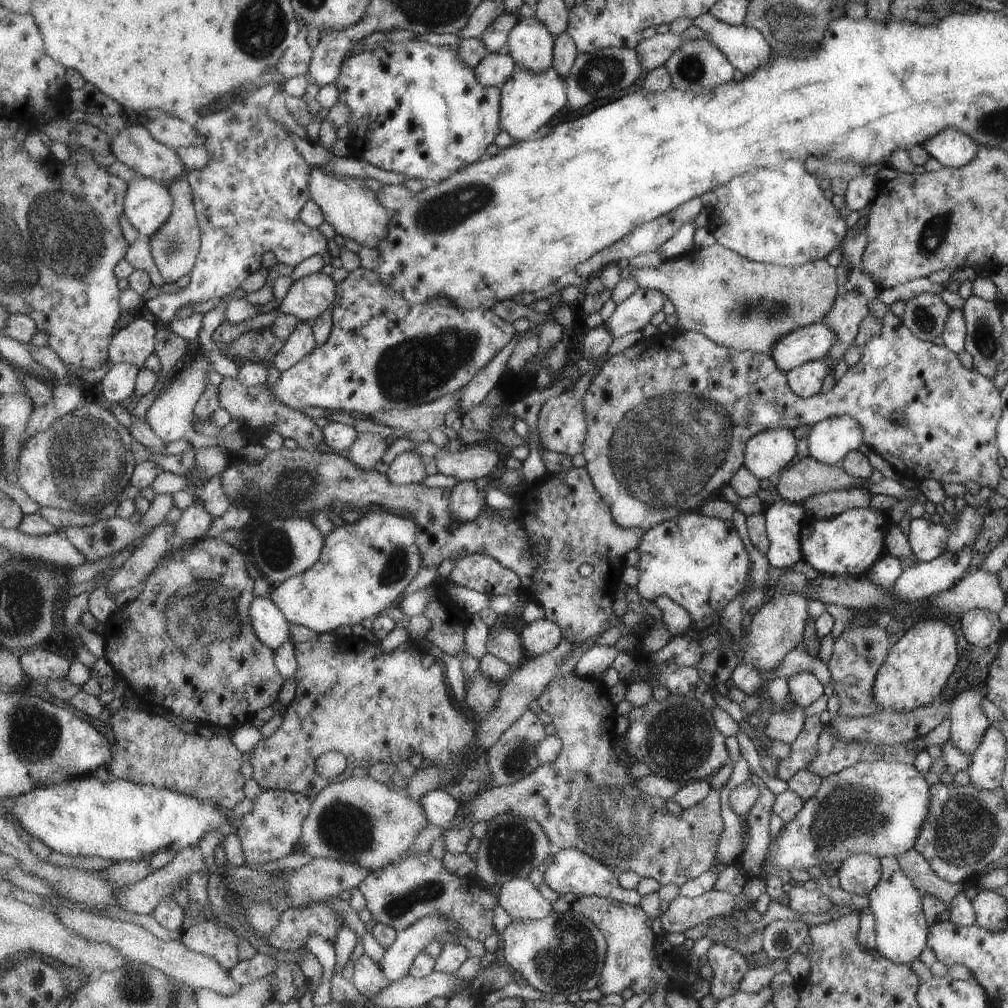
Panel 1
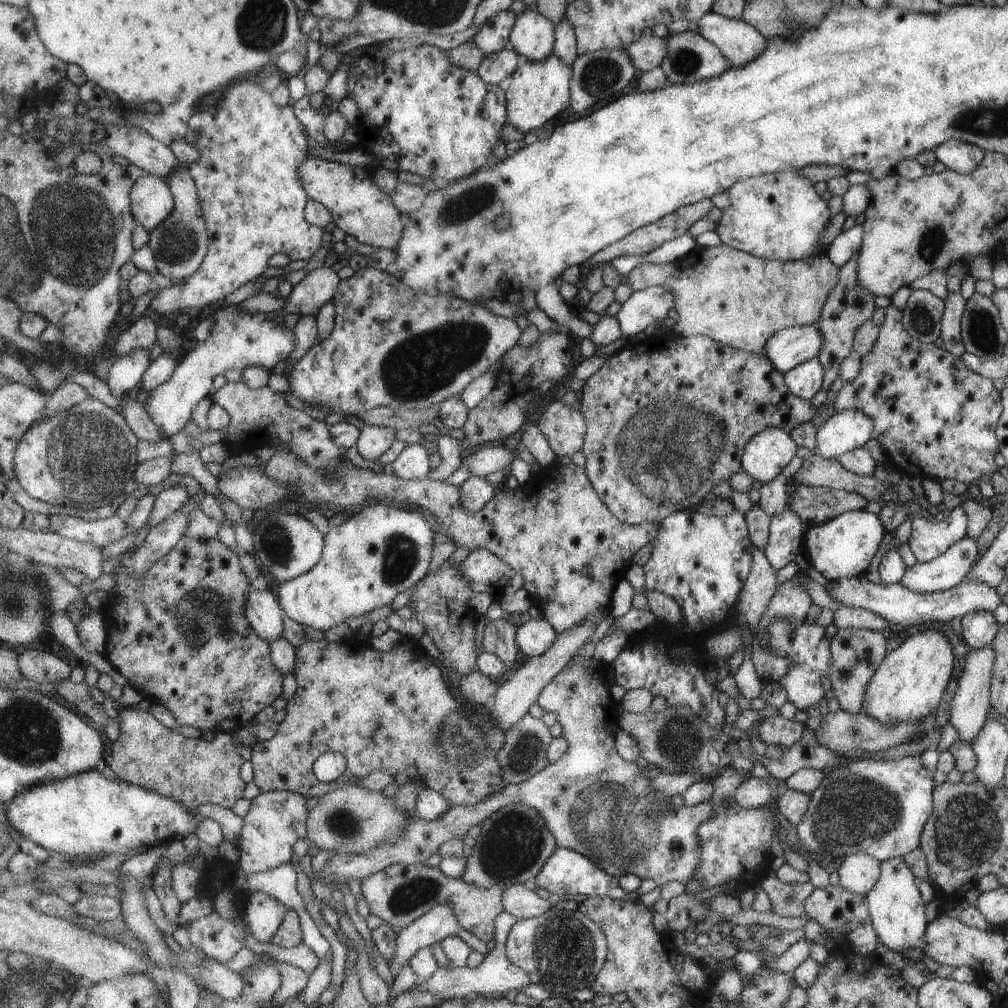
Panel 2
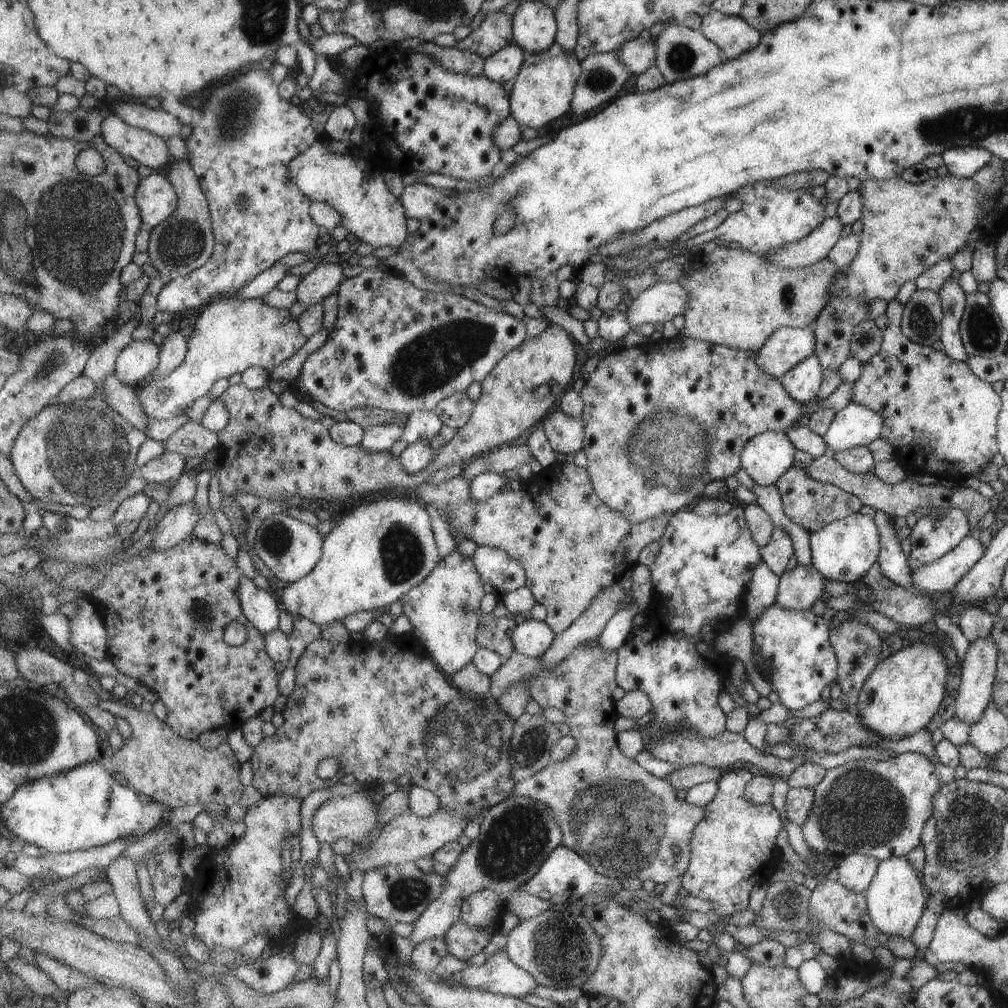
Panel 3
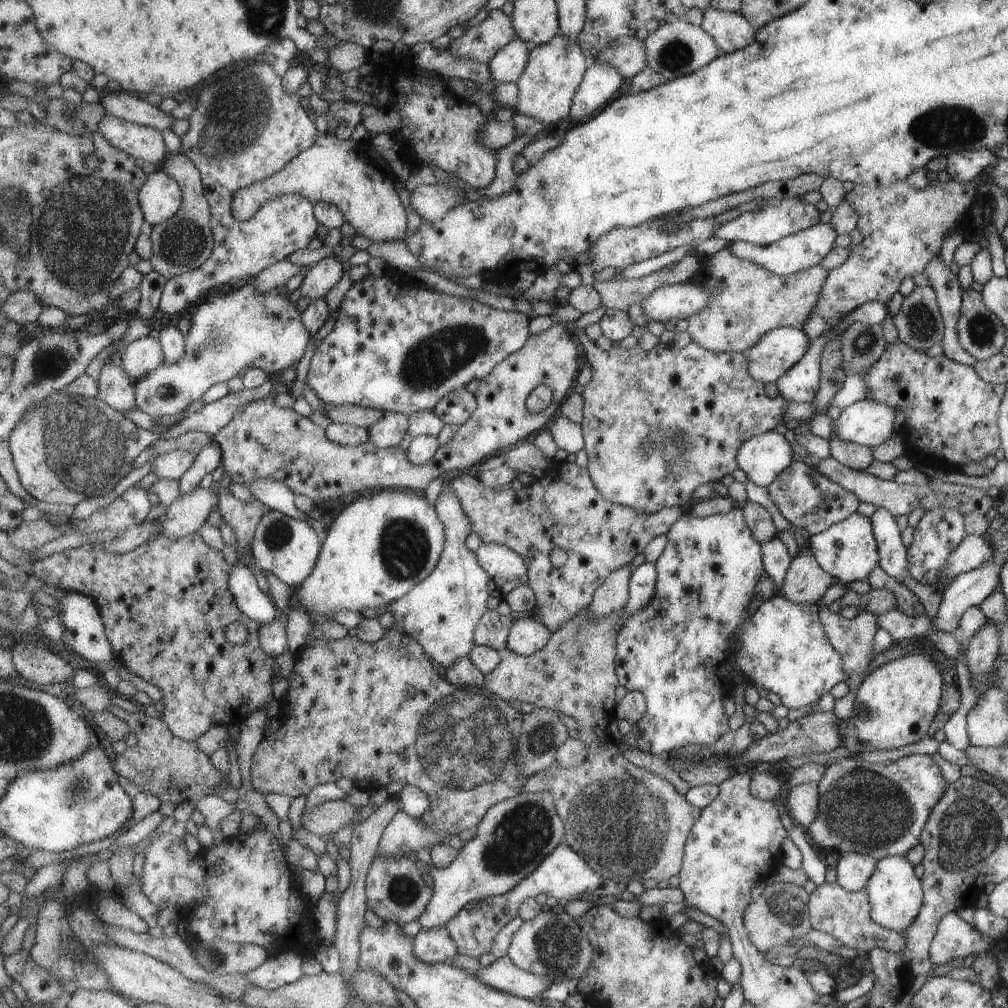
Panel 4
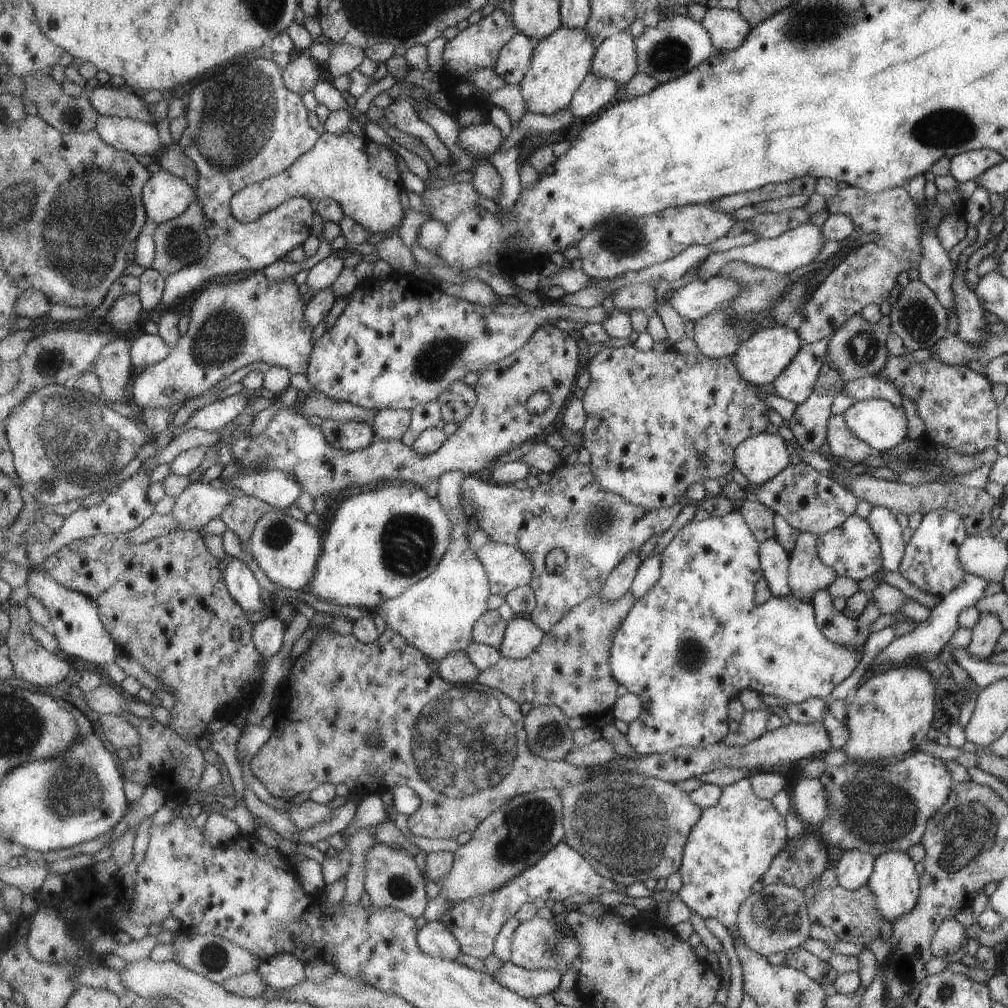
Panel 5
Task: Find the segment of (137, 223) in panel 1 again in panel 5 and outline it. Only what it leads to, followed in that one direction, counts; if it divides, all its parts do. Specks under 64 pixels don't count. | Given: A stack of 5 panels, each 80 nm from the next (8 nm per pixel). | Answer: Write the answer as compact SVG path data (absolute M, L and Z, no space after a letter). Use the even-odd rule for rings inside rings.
M161 168L146 182L142 197L148 218L158 225L187 212L196 199L196 190L183 177Z

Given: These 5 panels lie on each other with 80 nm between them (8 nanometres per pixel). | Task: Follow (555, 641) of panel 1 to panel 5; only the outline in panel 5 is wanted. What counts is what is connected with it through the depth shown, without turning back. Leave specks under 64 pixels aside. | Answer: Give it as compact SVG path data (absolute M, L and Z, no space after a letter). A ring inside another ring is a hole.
M515 618L507 626L505 638L501 642L503 657L522 658L532 654L543 644L545 630L539 628L535 622L527 618Z

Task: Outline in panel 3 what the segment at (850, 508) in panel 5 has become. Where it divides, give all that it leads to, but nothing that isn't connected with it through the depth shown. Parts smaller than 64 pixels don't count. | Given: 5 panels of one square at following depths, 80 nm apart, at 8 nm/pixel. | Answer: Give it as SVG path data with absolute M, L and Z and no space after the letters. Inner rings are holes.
M791 465L775 482L775 488L781 497L783 512L796 525L804 528L808 533L819 530L826 522L843 518L851 513L857 513L861 508L861 501L851 493L839 487L825 485L806 474L804 467Z

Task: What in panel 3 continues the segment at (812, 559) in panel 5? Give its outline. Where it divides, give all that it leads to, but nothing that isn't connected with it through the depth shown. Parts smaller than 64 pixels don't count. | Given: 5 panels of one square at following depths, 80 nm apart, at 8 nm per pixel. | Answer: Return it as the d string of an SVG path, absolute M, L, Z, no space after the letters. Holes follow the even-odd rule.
M797 563L788 572L778 577L775 604L794 611L809 609L823 592L825 578L813 565Z

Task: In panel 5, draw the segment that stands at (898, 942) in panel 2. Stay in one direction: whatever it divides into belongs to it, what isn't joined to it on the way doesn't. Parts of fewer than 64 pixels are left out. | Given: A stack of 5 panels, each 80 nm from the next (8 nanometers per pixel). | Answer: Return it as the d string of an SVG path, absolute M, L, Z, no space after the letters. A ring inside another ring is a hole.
M885 852L885 854L874 858L871 876L866 884L875 896L875 910L877 914L887 920L889 924L911 912L915 908L915 902L919 898L919 884L917 884L917 874L913 870L913 862L906 852Z

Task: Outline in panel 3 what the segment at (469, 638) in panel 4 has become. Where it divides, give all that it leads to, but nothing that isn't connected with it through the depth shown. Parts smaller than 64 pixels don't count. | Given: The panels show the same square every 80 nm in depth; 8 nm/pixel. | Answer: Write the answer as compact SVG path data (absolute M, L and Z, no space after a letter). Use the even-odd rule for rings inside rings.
M457 542L454 550L439 561L438 566L431 571L431 574L401 598L402 614L405 614L413 625L411 634L425 645L429 655L448 675L453 676L457 671L465 668L474 660L475 654L481 647L478 643L477 631L483 616L482 600L486 594L481 573L477 570L472 556L467 556L459 549L459 542Z

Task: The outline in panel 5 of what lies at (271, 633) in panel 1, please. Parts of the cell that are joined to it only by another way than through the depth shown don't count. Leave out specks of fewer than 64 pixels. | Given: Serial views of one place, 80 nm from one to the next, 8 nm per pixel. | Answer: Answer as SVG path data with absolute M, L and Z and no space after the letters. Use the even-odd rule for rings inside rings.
M233 557L225 569L224 577L230 593L235 600L246 610L247 614L263 611L267 617L275 614L275 608L265 610L259 582L253 570L239 558Z

